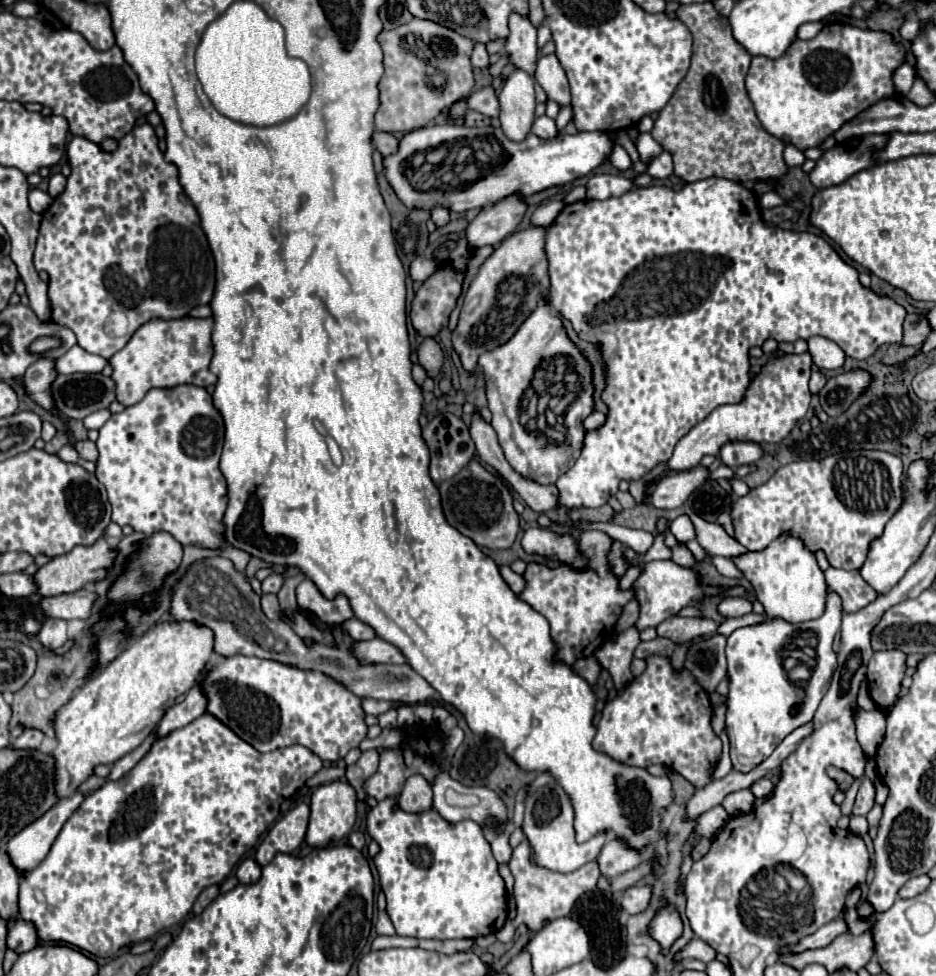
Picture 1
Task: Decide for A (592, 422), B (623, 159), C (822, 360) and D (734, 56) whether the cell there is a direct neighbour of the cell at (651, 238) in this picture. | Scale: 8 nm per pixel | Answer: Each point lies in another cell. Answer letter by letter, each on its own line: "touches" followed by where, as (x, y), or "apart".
A: touches (600, 426)
B: apart
C: touches (830, 340)
D: touches (714, 176)

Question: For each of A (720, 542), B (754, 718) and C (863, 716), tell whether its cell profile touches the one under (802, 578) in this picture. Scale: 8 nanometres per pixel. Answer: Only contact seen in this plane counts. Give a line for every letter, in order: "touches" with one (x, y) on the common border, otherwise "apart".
A: touches (740, 554)
B: touches (803, 621)
C: apart

